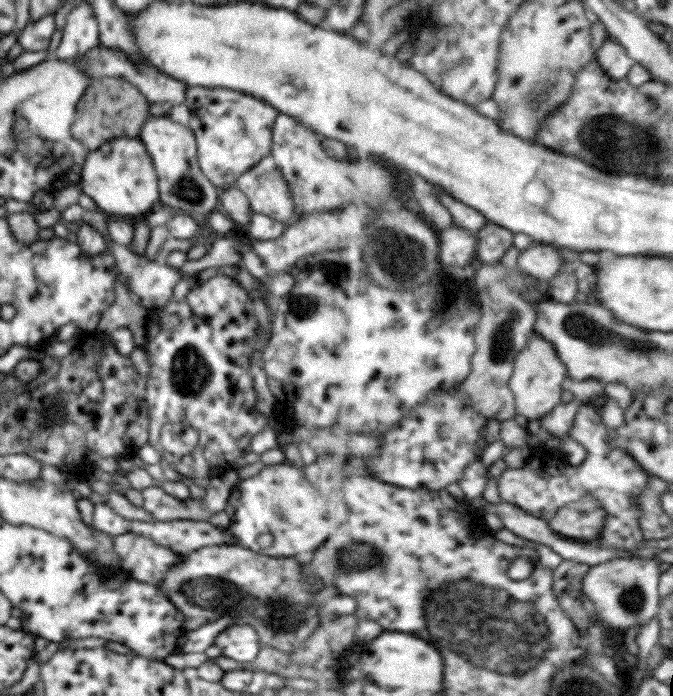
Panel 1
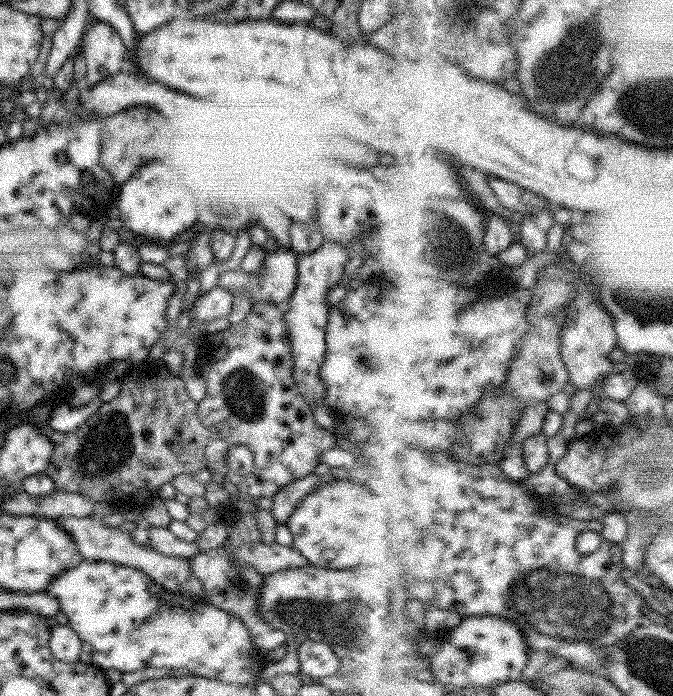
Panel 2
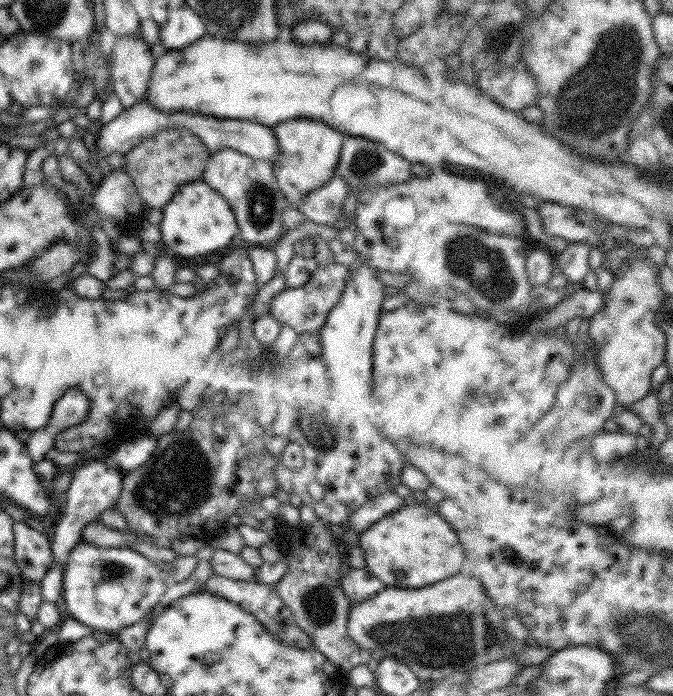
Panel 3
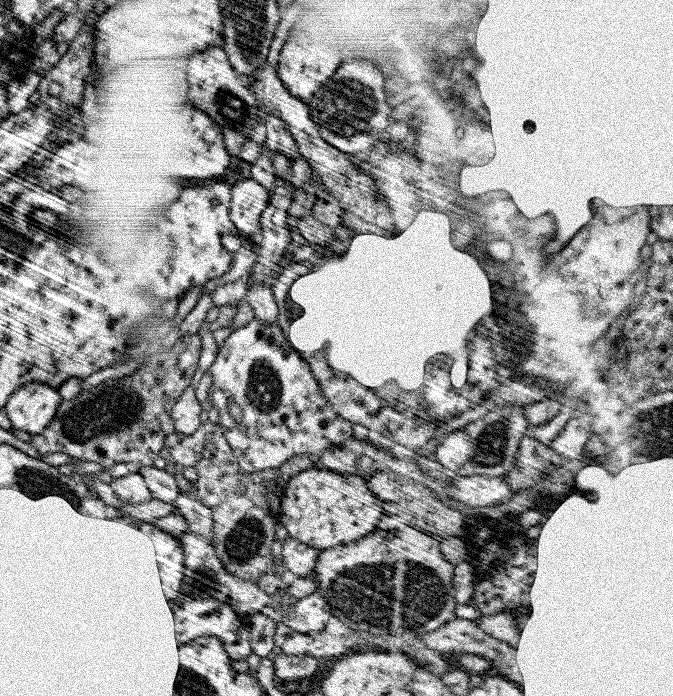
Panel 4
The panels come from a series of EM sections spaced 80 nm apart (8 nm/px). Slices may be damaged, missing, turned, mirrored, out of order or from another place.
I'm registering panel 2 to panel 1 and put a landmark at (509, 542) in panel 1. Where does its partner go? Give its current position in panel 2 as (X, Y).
(575, 517)

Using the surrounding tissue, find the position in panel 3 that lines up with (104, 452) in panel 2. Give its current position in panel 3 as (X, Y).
(176, 483)

